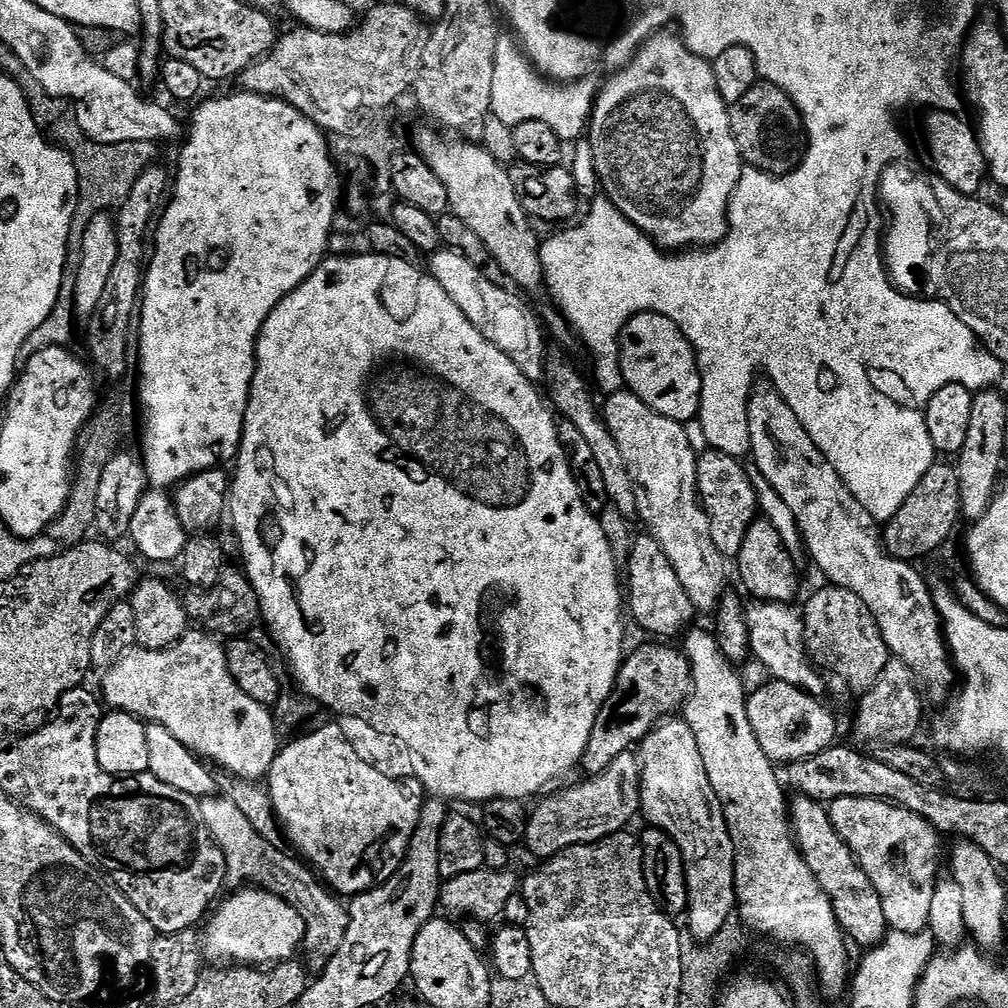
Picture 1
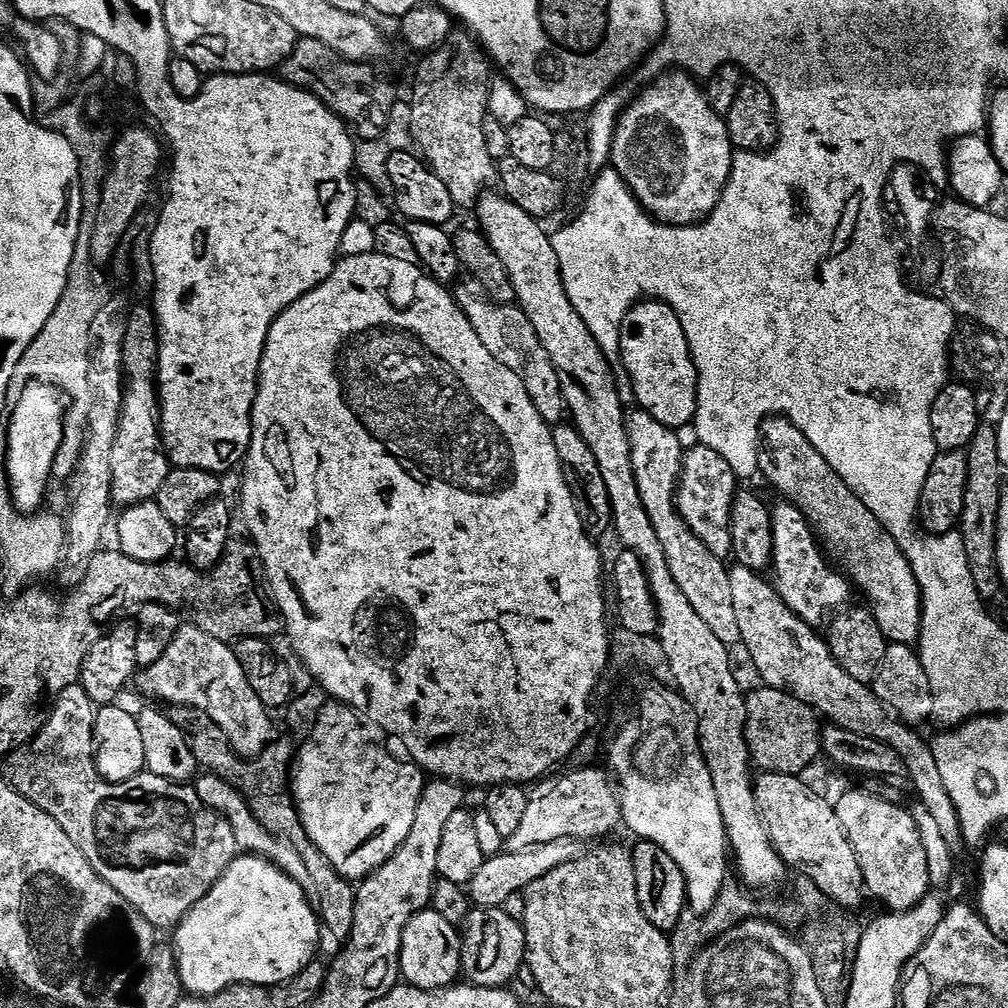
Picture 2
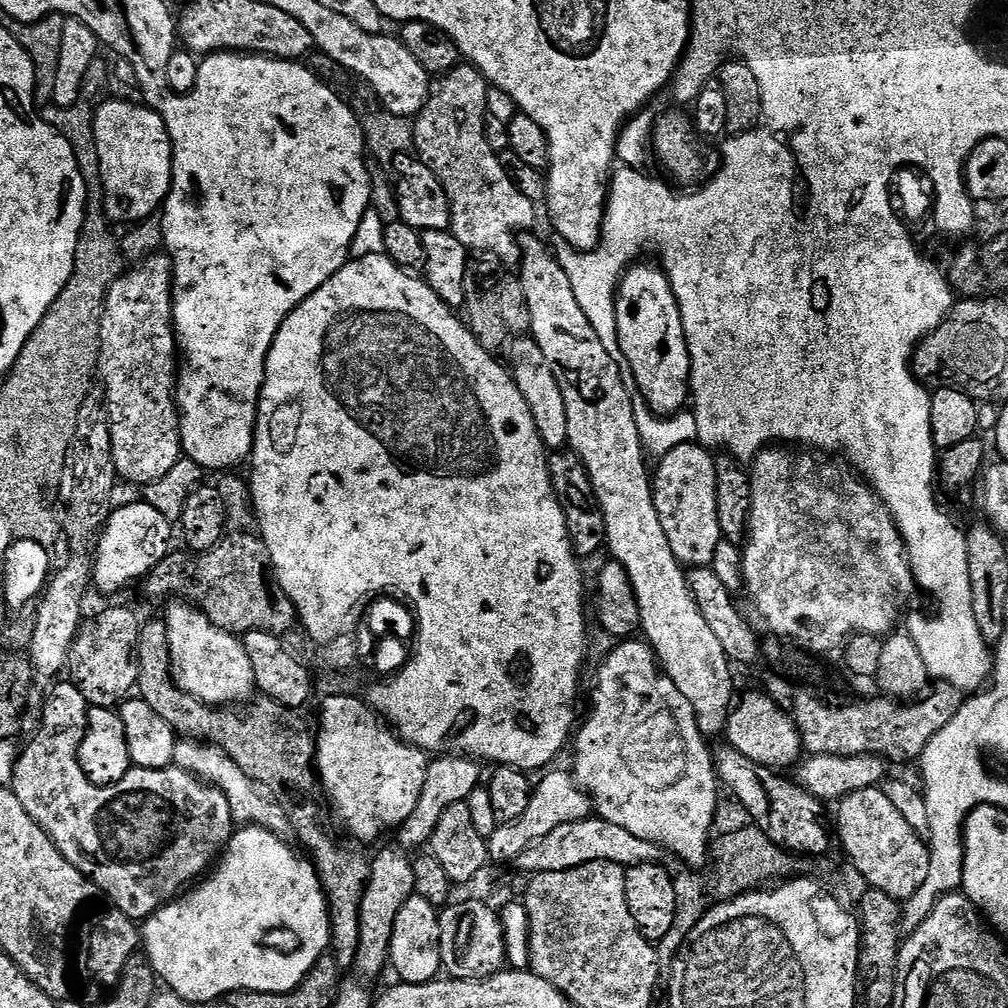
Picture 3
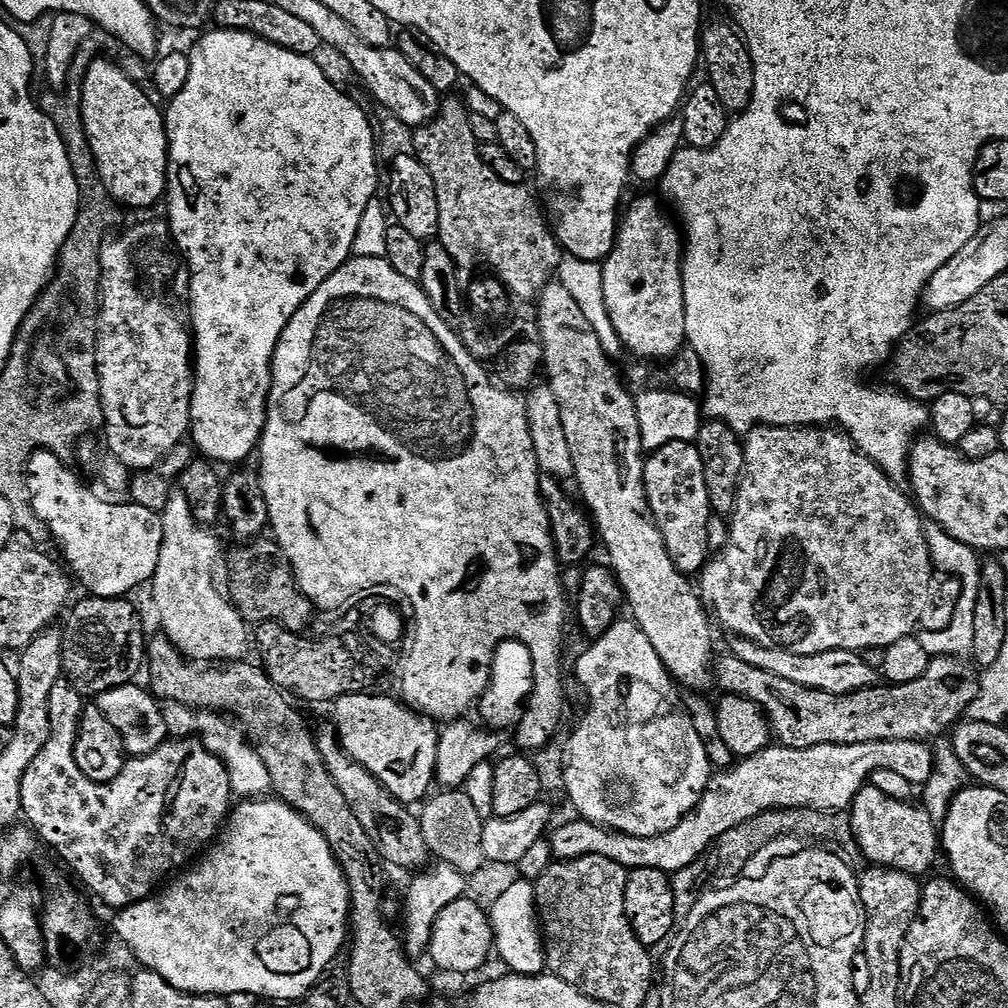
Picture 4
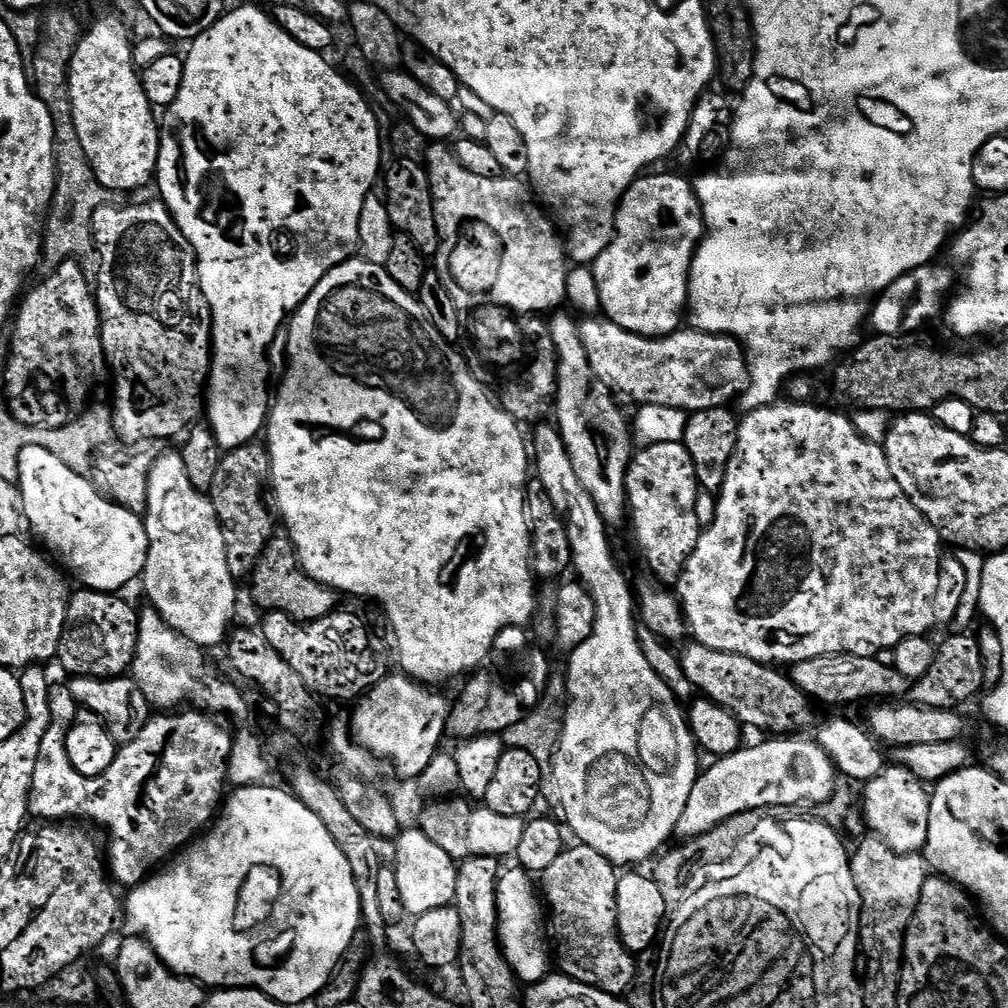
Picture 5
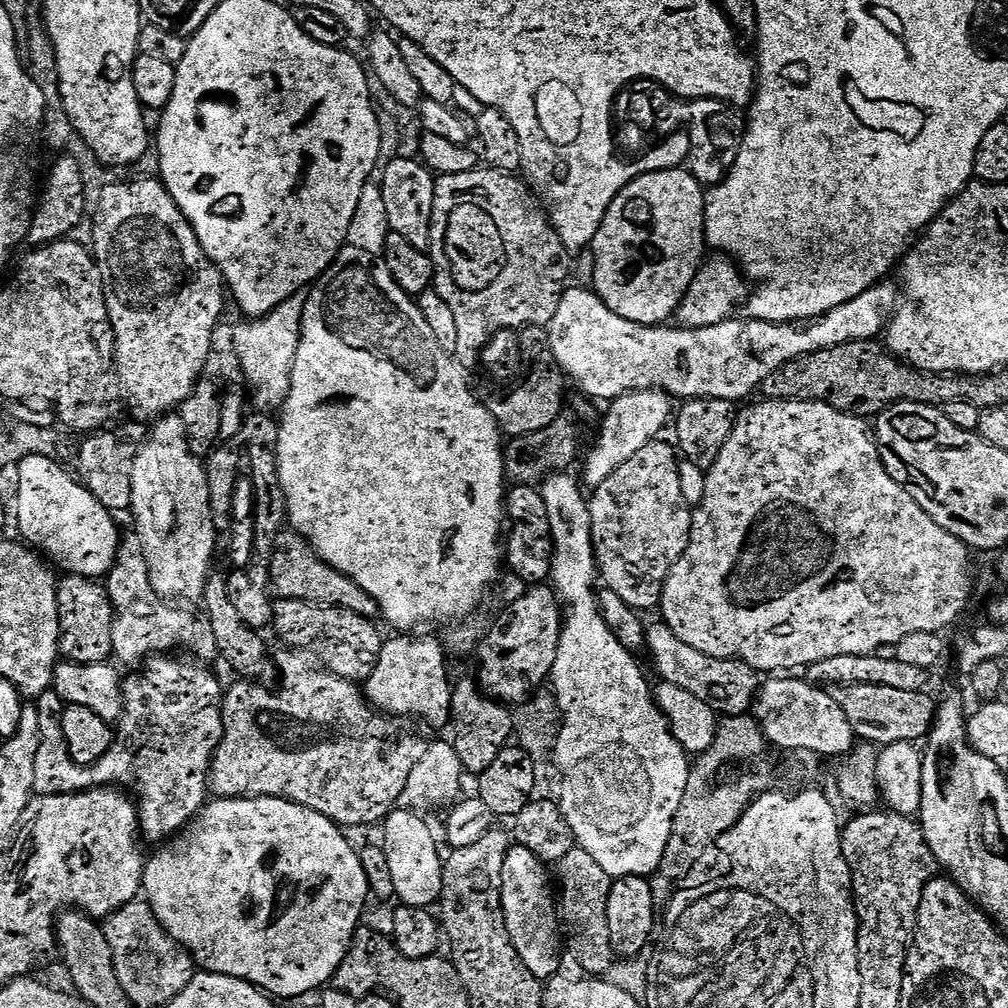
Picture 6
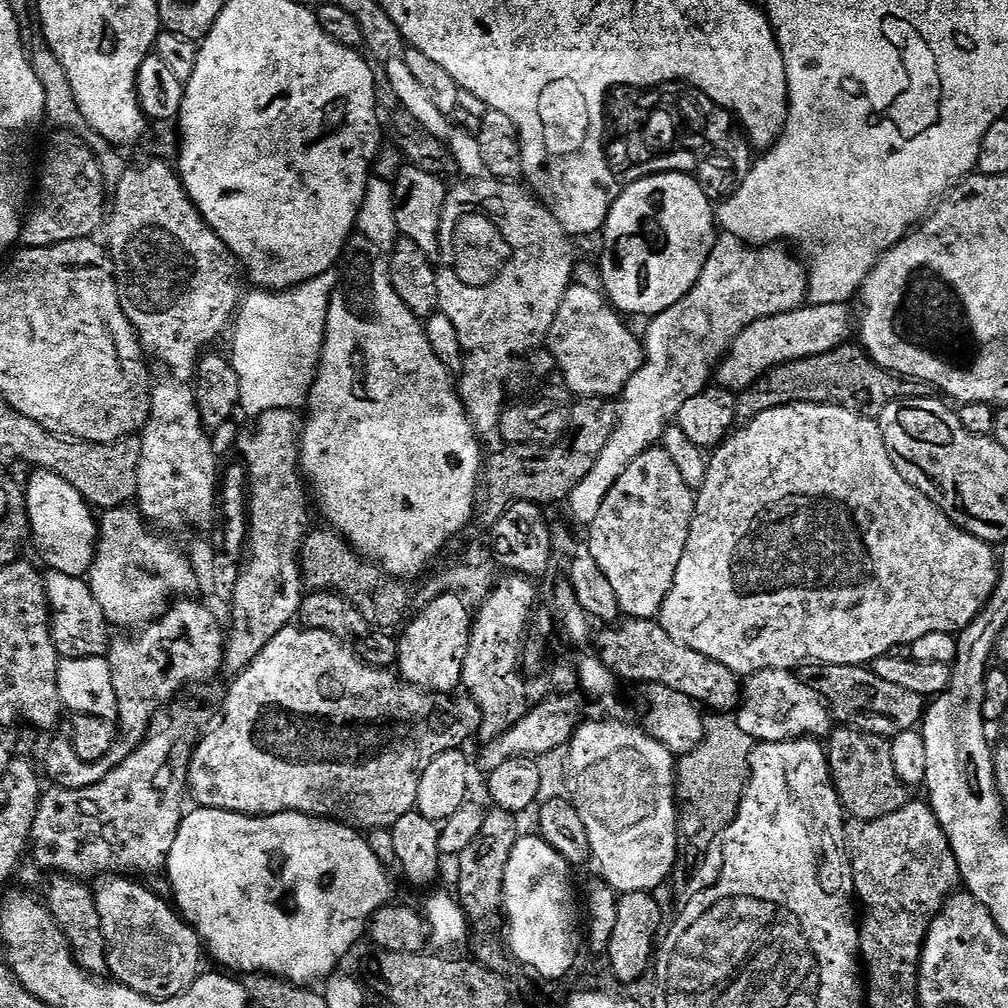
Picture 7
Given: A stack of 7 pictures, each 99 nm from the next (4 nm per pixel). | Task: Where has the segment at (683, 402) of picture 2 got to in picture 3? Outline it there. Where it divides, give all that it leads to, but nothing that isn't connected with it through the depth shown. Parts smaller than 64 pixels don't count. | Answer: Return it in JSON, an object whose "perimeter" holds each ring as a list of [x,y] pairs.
{"perimeter":[[[637,263],[635,266],[629,267],[620,281],[619,288],[616,291],[616,320],[617,320],[617,340],[621,344],[621,352],[626,356],[627,362],[630,362],[630,370],[633,371],[634,379],[638,384],[638,390],[642,392],[642,397],[646,400],[649,410],[656,413],[660,417],[673,416],[681,411],[689,403],[689,380],[691,378],[691,360],[690,354],[687,352],[687,340],[682,326],[682,314],[678,310],[678,302],[674,298],[674,290],[670,286],[667,276],[659,267],[651,268],[648,264]]]}

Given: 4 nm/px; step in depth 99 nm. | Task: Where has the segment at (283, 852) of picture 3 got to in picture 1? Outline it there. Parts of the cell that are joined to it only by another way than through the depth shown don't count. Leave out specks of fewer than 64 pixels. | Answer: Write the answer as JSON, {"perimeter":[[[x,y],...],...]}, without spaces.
{"perimeter":[[[244,886],[233,892],[236,893],[229,900],[219,901],[207,921],[208,929],[202,932],[205,961],[213,960],[216,966],[271,966],[293,959],[301,951],[304,919],[289,904],[255,886]]]}

